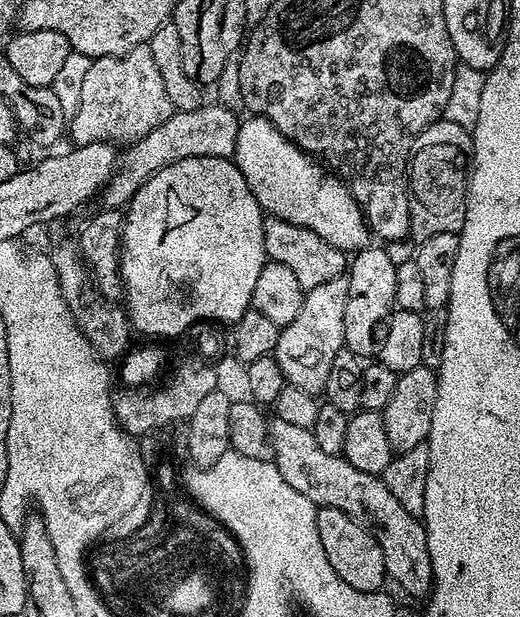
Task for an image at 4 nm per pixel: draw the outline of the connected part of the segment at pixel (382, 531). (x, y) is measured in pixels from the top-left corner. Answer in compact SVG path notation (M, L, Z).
M272 418L268 421L268 433L272 439L272 460L276 468L298 490L298 494L306 494L310 502L317 508L333 508L342 510L358 526L362 526L376 539L378 546L382 546L382 558L386 558L387 579L392 580L408 596L427 597L432 591L432 563L430 562L430 550L428 549L428 539L421 517L406 514L406 510L398 503L398 498L386 490L383 479L374 474L366 474L366 470L358 470L358 466L350 466L350 462L344 459L343 455L325 454L318 447L318 441L314 439L311 428L302 426L290 426L290 422Z

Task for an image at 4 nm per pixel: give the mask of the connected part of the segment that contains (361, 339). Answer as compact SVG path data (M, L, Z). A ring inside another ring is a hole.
M369 246L355 253L351 257L346 269L350 282L350 294L346 297L346 322L344 323L344 347L361 358L377 351L378 333L382 325L392 315L396 308L396 295L394 294L394 278L396 277L397 261L387 252L387 247Z

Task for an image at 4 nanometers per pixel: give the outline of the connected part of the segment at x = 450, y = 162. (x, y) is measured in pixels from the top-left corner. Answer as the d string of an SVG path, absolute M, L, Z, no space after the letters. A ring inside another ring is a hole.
M443 118L434 121L412 147L406 191L410 206L410 236L417 245L437 234L459 234L466 218L468 178L472 167L472 134Z

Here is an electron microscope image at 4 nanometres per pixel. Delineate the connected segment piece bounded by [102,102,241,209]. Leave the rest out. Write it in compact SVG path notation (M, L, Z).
M205 102L198 110L173 111L172 116L166 118L166 122L162 122L162 126L150 130L146 138L135 140L133 144L123 149L118 160L118 167L103 190L103 207L123 209L151 176L179 160L186 158L226 160L235 157L238 130L241 126L241 121L236 118L238 116L235 111L224 107L219 102L213 102L213 104Z

